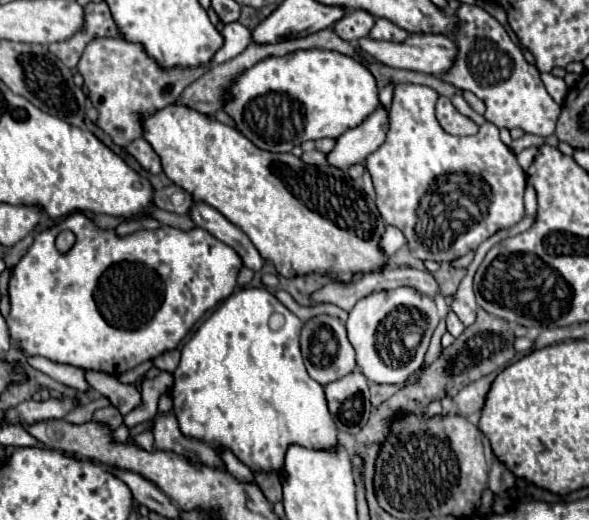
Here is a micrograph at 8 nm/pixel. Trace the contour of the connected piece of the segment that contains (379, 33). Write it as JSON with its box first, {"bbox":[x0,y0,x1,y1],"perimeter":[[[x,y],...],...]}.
{"bbox":[369,17,409,43],"perimeter":[[[377,17],[377,19],[375,19],[375,25],[373,25],[371,33],[369,33],[371,39],[385,39],[385,41],[395,41],[395,43],[405,41],[407,35],[409,35],[409,33],[407,33],[405,29],[397,27],[393,21],[383,19],[383,17]]]}

